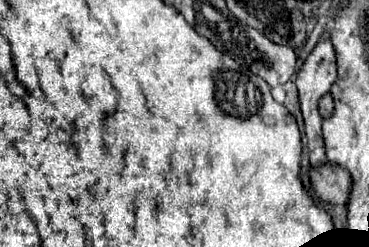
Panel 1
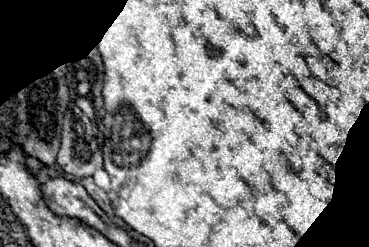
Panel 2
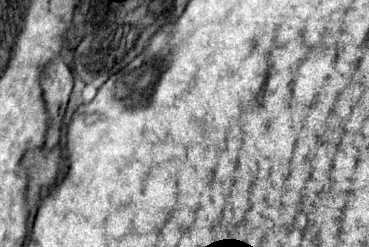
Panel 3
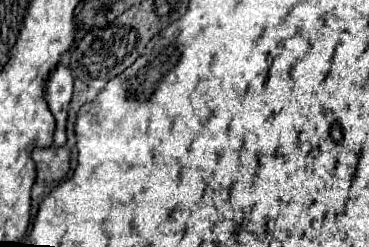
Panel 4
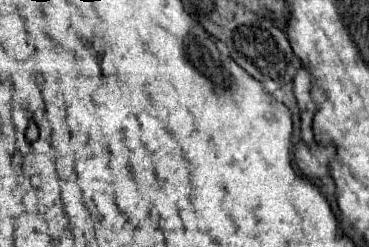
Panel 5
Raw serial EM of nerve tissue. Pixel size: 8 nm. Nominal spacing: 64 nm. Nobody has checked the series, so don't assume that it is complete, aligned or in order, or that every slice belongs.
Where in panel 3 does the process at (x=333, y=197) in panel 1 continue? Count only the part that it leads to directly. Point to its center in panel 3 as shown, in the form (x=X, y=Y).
(x=41, y=167)

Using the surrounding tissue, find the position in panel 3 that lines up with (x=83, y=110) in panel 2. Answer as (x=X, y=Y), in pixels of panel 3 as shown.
(x=130, y=34)

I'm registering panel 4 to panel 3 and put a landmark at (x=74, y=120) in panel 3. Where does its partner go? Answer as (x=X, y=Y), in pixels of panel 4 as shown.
(x=77, y=122)

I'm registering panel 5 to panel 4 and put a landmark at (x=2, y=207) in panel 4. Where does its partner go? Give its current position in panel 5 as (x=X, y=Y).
(x=366, y=207)

